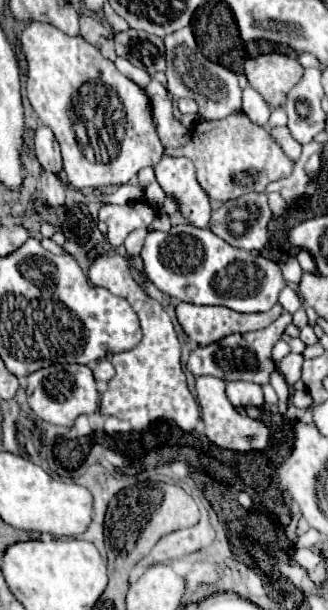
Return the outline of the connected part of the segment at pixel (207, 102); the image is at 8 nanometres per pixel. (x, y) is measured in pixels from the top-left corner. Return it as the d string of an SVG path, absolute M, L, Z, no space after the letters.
M190 27L166 35L164 43L166 43L166 65L168 65L166 69L168 89L172 91L174 97L194 99L198 103L200 119L208 119L208 121L242 113L242 89L238 85L238 75L228 67L206 59L198 49Z

